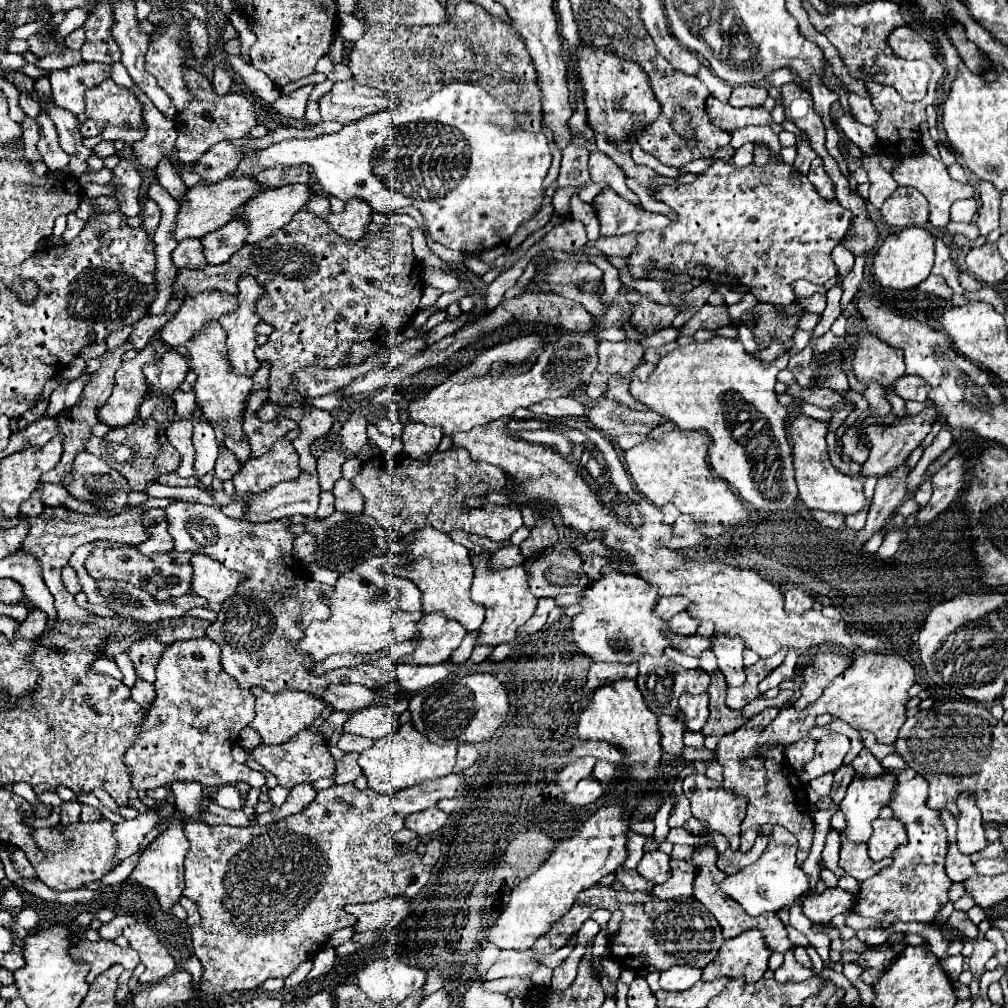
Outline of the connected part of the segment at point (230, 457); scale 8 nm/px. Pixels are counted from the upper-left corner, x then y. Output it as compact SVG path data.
M220 444L218 448L218 458L214 464L214 472L220 480L228 480L232 478L236 472L240 470L240 462L236 462L236 456L232 450L228 450L224 444Z

